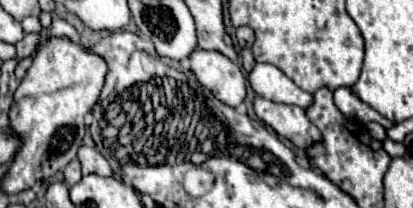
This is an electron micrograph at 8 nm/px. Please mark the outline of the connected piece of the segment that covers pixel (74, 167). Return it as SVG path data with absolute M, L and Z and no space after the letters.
M75 159L75 161L71 161L65 169L63 169L63 175L65 175L65 181L69 183L69 185L77 185L79 181L81 181L81 177L83 177L83 173L81 173L81 163Z

